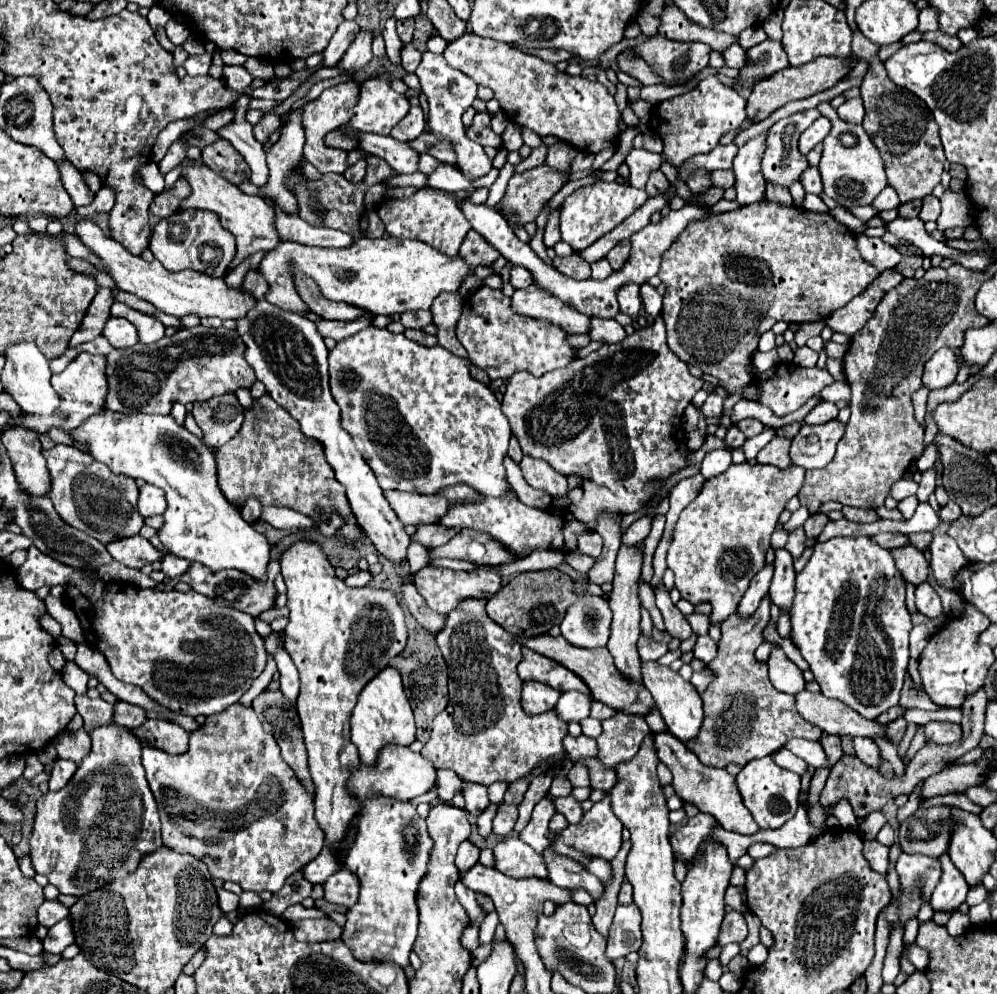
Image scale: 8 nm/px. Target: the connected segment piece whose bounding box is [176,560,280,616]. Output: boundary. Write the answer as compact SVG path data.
M270 560L270 564L268 564L268 582L264 582L264 586L260 586L260 582L256 582L254 578L248 578L248 574L240 574L240 570L218 570L218 572L214 572L214 570L210 570L208 566L200 564L200 562L192 562L190 568L176 582L186 582L194 592L212 598L220 606L232 606L240 612L250 614L250 616L258 616L260 612L272 608L272 602L274 602L274 596L276 596L274 578L276 578L278 572L280 572L280 562Z

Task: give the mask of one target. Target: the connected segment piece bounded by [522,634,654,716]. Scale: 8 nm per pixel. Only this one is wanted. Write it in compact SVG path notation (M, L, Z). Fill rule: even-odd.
M544 634L540 638L522 640L522 642L524 642L526 648L530 648L530 650L534 650L534 652L546 656L546 658L552 658L554 662L558 662L564 668L568 668L570 672L574 672L588 686L588 690L592 692L594 700L598 700L598 702L602 702L602 704L606 704L606 706L610 706L614 710L620 710L624 714L646 716L654 708L654 700L648 694L648 690L640 682L620 674L616 670L616 666L612 662L612 656L608 654L606 648L604 650L580 650L580 648L576 648L576 646L572 648L572 644L564 642L564 636L552 638L550 634Z

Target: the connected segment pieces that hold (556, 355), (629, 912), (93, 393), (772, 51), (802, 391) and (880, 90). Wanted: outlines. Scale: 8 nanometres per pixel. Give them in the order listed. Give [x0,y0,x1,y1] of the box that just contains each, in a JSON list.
[[456,286,576,380],[606,904,642,960],[8,354,108,434],[738,40,788,86],[754,364,834,416],[852,30,946,204]]

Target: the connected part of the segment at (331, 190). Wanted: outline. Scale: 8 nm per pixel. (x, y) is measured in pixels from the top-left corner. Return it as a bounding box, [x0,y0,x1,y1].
[298,156,392,238]

